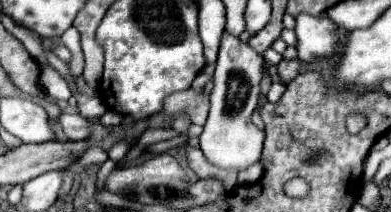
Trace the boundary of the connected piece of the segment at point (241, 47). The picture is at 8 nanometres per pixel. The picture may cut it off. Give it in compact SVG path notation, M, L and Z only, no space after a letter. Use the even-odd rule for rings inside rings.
M223 30L219 58L213 76L213 90L209 94L209 116L203 126L201 150L205 158L225 170L243 170L261 158L265 134L251 122L251 114L259 102L261 76L265 70L265 60L257 54L247 42L241 42L237 36Z

